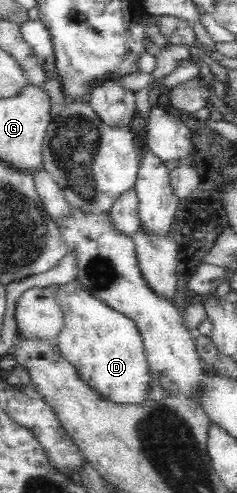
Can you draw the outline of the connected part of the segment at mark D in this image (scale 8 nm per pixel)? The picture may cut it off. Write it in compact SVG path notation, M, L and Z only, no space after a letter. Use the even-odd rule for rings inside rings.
M77 277L62 285L56 283L50 289L62 312L61 329L56 339L58 348L82 375L82 380L94 386L106 400L120 404L144 402L149 365L136 322L94 297Z

